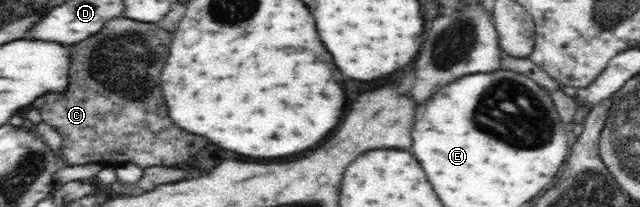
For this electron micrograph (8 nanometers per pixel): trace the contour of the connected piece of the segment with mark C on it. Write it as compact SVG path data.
M125 16L107 20L105 26L89 38L70 45L69 83L65 93L48 93L40 108L43 122L62 136L62 160L70 165L98 163L117 170L135 163L140 167L175 167L197 154L207 140L181 130L168 117L167 102L161 94L161 66L170 54L173 34L155 22L137 22Z

